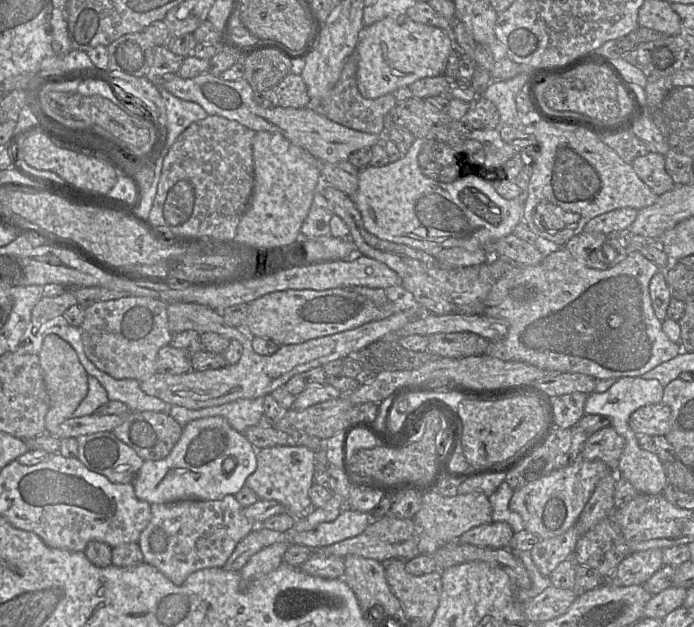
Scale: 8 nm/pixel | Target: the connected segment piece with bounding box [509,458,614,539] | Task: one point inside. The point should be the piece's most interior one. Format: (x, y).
(549, 506)

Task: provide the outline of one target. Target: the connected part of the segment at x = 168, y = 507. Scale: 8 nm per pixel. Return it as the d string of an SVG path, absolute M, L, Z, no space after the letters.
M235 495L219 500L181 500L151 504L151 519L138 544L147 564L155 567L176 585L181 585L195 571L222 568L236 545L256 524L249 519Z

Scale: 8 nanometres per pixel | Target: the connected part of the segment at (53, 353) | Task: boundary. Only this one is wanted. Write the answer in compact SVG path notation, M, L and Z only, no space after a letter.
M57 334L45 336L38 356L50 399L50 407L45 417L47 433L65 420L72 418L72 414L87 395L88 373L73 347Z

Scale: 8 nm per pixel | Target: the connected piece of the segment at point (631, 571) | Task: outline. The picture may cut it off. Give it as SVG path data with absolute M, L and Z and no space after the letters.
M660 548L632 552L606 582L616 586L643 585L663 566L662 556L663 549Z

